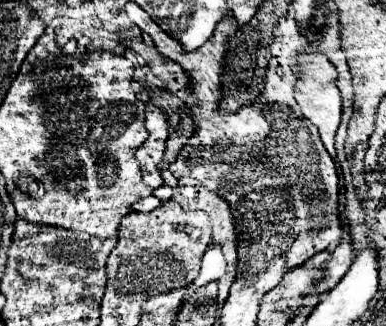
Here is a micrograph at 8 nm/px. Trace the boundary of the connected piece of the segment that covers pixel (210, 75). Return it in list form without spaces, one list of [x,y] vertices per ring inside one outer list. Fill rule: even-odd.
[[[131,1],[125,5],[125,15],[141,29],[141,31],[145,31],[147,35],[151,35],[151,39],[155,41],[155,47],[157,47],[157,51],[163,55],[163,57],[167,57],[167,59],[173,59],[173,61],[177,61],[189,75],[191,75],[191,79],[193,79],[193,93],[197,95],[197,105],[193,105],[191,107],[191,117],[195,119],[195,123],[197,123],[197,133],[195,133],[195,137],[181,149],[181,153],[179,153],[179,157],[171,163],[171,165],[177,165],[177,169],[181,169],[181,165],[197,165],[197,161],[201,161],[201,157],[209,157],[209,153],[199,153],[199,149],[213,149],[213,145],[217,145],[217,149],[229,149],[229,145],[225,145],[225,113],[223,111],[217,111],[217,101],[221,99],[221,81],[219,81],[219,73],[221,73],[221,21],[219,21],[219,25],[217,25],[217,29],[215,29],[215,33],[213,33],[213,37],[205,43],[205,45],[201,45],[199,49],[195,49],[195,51],[189,51],[189,53],[185,53],[185,49],[183,49],[183,45],[177,41],[177,39],[173,39],[173,37],[169,37],[169,33],[165,33],[139,5],[133,5]]]

